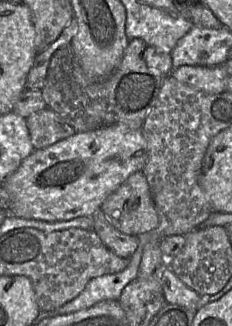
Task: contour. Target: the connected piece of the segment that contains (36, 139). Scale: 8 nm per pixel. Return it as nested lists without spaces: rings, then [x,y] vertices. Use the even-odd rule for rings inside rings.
[[[46,107],[26,118],[34,150],[44,149],[76,133],[58,114]]]

